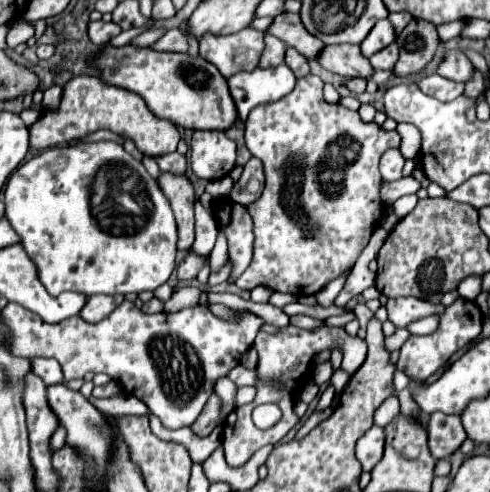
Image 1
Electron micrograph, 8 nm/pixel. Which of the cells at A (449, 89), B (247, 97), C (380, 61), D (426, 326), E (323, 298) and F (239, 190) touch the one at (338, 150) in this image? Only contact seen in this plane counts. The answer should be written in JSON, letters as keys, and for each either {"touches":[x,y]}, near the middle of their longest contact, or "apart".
{"A":"apart","B":{"touches":[271,102]},"C":"apart","D":"apart","E":{"touches":[330,281]},"F":{"touches":[263,178]}}

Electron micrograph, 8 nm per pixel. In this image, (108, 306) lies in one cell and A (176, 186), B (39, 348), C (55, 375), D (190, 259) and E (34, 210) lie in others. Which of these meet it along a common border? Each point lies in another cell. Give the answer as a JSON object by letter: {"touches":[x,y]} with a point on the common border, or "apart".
{"A":"apart","B":{"touches":[101,319]},"C":"apart","D":"apart","E":{"touches":[105,294]}}

